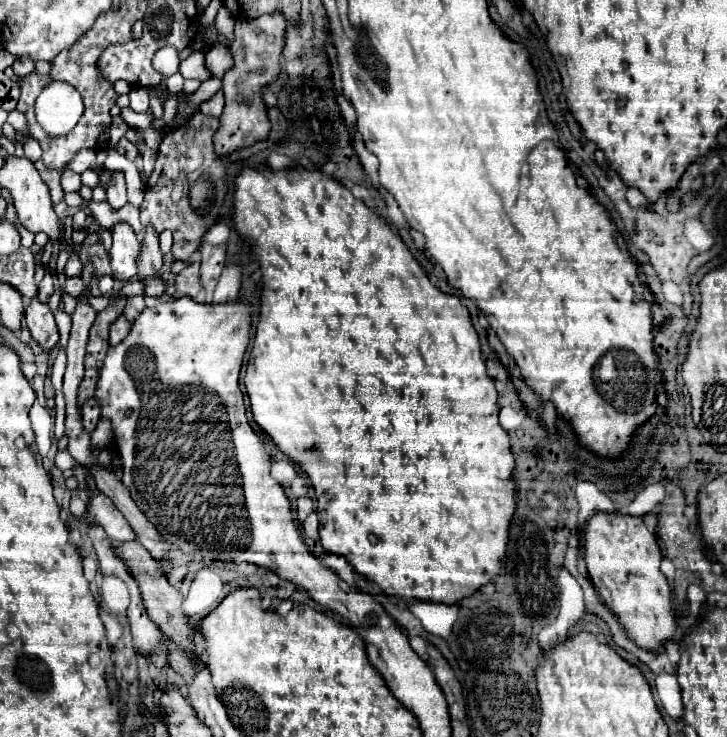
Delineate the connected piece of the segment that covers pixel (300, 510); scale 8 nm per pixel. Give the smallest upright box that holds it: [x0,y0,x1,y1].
[297,496,315,522]

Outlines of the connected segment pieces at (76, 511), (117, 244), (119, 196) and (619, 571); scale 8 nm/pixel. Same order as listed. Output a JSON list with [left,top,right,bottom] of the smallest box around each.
[[70,492,87,519],[109,222,139,280],[107,172,127,208],[583,512,675,650]]

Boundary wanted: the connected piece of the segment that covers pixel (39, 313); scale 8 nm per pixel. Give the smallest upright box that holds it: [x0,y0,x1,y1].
[25,296,59,350]

